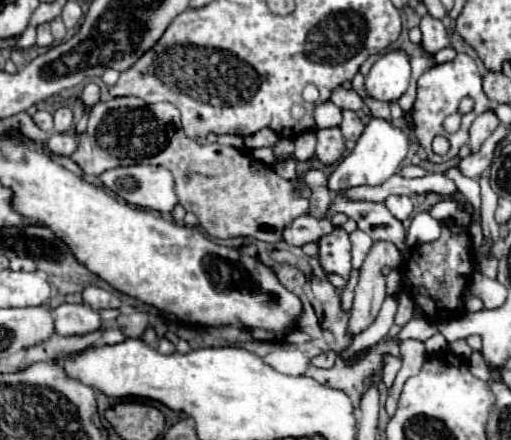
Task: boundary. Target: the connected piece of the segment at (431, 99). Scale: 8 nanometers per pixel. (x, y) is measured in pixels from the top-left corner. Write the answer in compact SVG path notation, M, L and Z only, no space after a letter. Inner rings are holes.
M457 54L457 58L455 58L453 62L435 64L431 70L427 70L427 72L419 78L419 82L417 82L417 102L415 102L413 110L411 110L411 118L413 118L415 136L417 136L417 140L421 142L423 150L427 152L429 162L449 162L449 160L453 160L453 158L457 156L459 148L469 142L469 124L471 124L479 114L483 114L483 112L489 110L489 108L491 108L491 102L487 100L487 96L485 96L485 92L483 92L483 88L481 88L481 76L479 76L479 72L477 72L477 66L475 66L475 62L473 62L467 54ZM463 96L473 96L473 98L475 98L475 108L473 108L471 114L461 116L461 128L459 128L457 132L449 134L449 132L445 132L445 128L443 128L443 120L445 120L447 116L451 116L451 114L457 112L459 100L461 100ZM437 134L445 136L445 138L451 142L451 148L449 148L449 152L447 152L445 156L439 156L439 154L435 154L435 152L431 150L431 140L433 140Z

